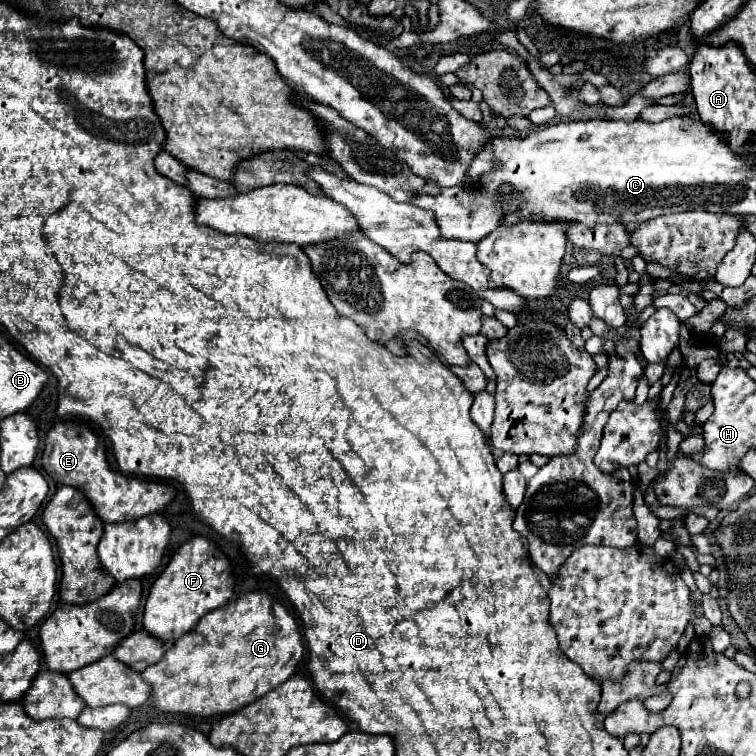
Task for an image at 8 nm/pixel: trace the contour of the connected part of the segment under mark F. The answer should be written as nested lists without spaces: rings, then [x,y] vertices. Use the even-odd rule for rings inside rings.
[[[193,537],[181,545],[171,557],[169,565],[151,585],[143,625],[151,635],[173,643],[187,631],[195,629],[195,623],[209,611],[223,607],[233,595],[233,575],[229,559],[205,537]]]

